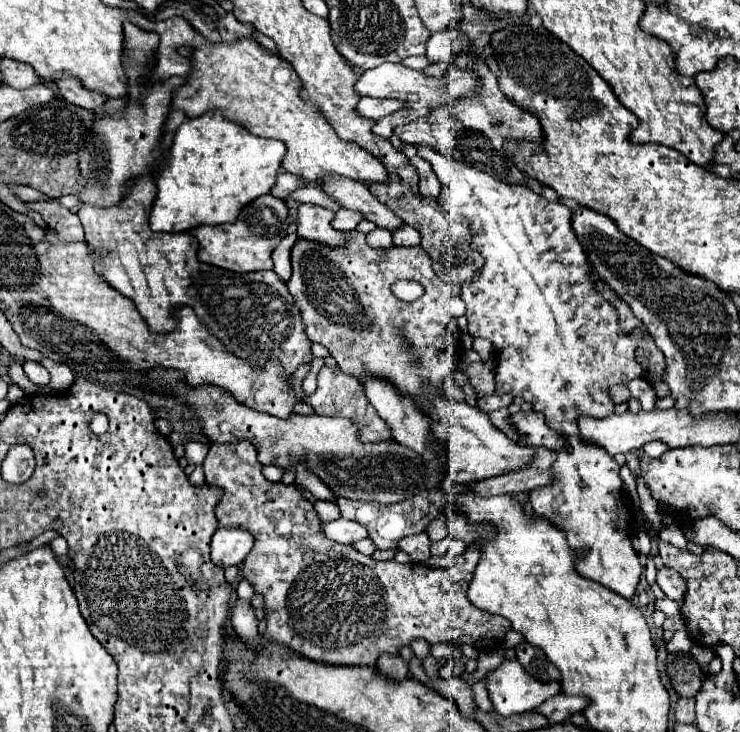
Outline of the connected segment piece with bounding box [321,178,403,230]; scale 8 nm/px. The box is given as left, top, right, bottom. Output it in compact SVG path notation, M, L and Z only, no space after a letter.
M331 178L331 182L323 182L321 190L329 198L337 200L337 204L341 204L343 208L361 212L379 228L395 230L403 224L385 204L381 204L373 194L369 194L369 188L363 182L351 182L351 178Z

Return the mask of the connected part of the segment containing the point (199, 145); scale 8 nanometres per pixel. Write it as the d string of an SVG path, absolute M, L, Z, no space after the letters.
M207 112L199 118L191 118L183 122L173 138L173 144L167 152L167 160L163 162L163 170L159 170L157 198L149 216L151 230L155 232L187 232L197 226L215 226L215 224L231 224L239 216L239 210L253 202L259 196L271 192L281 172L281 162L285 156L285 144L279 140L259 138L249 134L243 126L225 120L219 112Z

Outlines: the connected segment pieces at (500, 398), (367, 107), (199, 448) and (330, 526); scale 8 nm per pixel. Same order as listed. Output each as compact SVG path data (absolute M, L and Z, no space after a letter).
M491 394L491 396L477 398L477 408L483 412L493 412L499 408L507 408L511 402L513 402L511 394Z
M361 98L357 104L357 112L365 118L379 120L387 114L393 114L397 110L403 110L405 104L399 100L379 100L379 98Z
M189 442L189 444L185 444L185 450L187 450L187 454L185 454L187 462L191 466L197 466L203 463L209 451L209 445L201 442Z
M345 518L323 524L323 532L325 532L327 538L331 538L335 542L341 542L341 544L353 544L357 540L369 538L369 532L363 524L351 522L351 520L345 520Z

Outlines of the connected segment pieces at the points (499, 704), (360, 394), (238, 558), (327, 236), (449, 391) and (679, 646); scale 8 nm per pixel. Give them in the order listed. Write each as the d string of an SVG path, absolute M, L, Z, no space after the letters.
M503 660L503 664L493 670L485 682L491 702L501 716L531 712L547 698L561 694L559 682L535 680L521 668L517 660Z
M323 366L319 376L317 376L317 390L315 390L315 394L305 396L303 400L309 402L319 416L343 416L343 418L353 420L361 428L359 430L359 438L363 442L381 442L381 440L391 438L389 426L379 418L375 408L369 404L365 392L363 392L361 382L355 376L349 376L349 374L341 372L339 368Z
M217 528L211 540L211 560L215 566L229 568L245 560L253 548L253 538L243 528Z
M301 204L297 214L299 238L307 238L309 242L323 242L325 246L337 246L337 244L345 246L347 236L331 226L333 218L335 218L333 210L315 204Z
M448 376L443 383L443 392L457 401L465 401L465 394L461 387L459 387L452 376Z
M677 630L665 648L667 648L667 652L689 652L691 646L693 646L693 642L691 642L689 634L685 630Z

